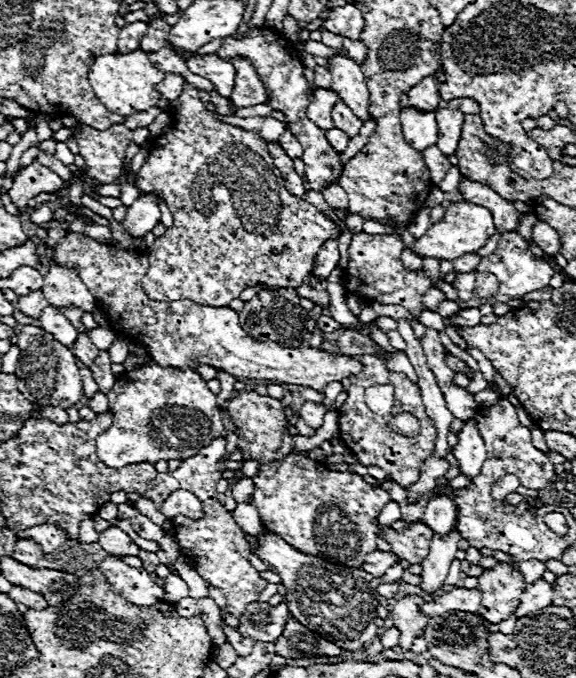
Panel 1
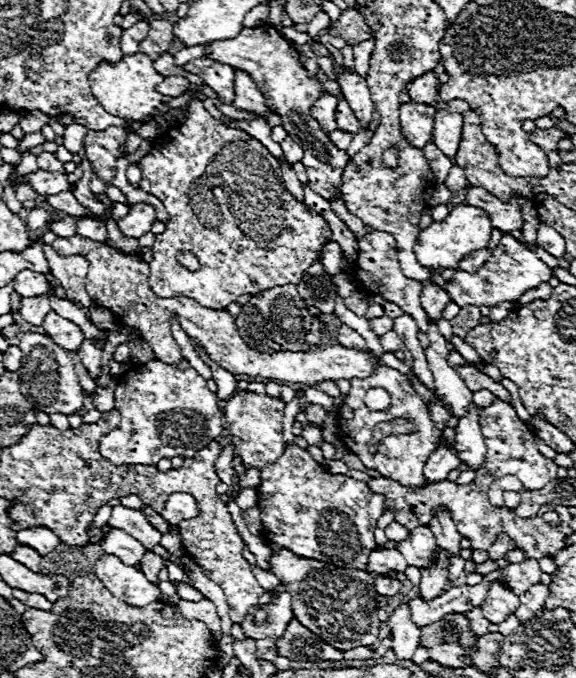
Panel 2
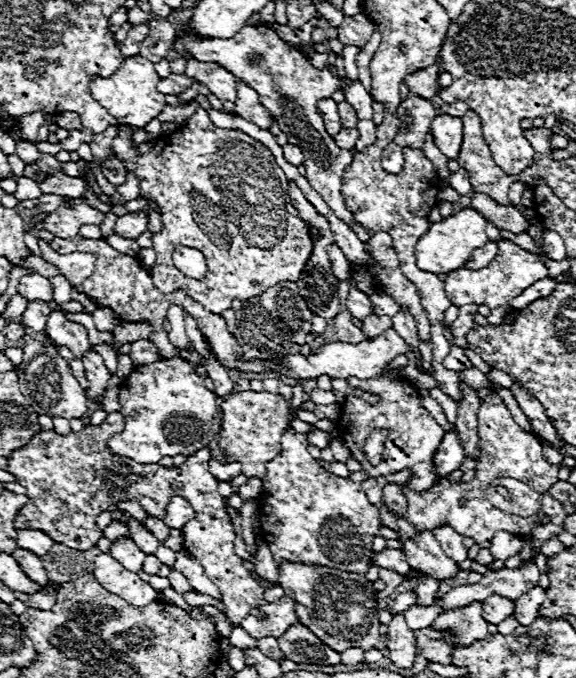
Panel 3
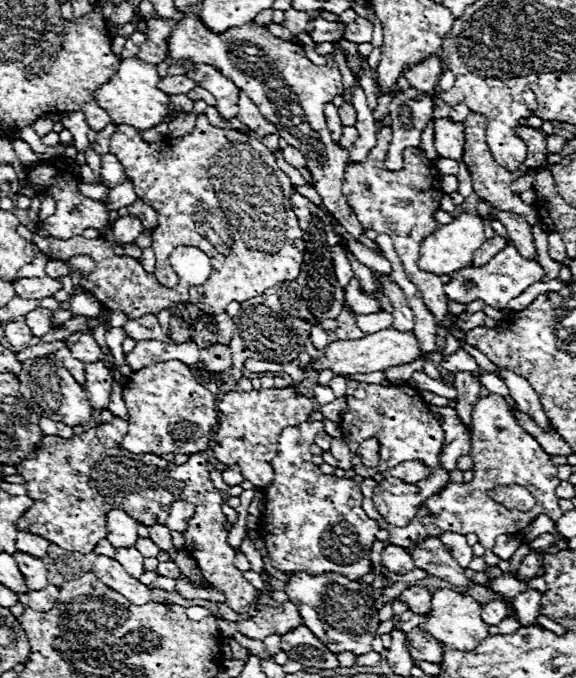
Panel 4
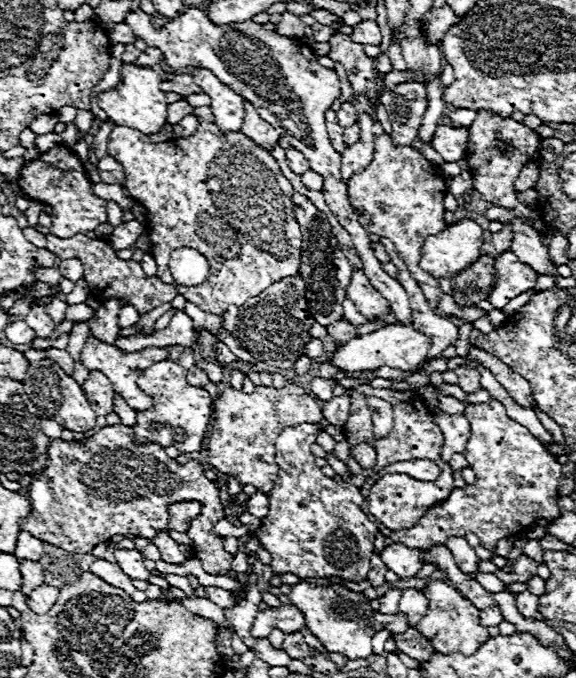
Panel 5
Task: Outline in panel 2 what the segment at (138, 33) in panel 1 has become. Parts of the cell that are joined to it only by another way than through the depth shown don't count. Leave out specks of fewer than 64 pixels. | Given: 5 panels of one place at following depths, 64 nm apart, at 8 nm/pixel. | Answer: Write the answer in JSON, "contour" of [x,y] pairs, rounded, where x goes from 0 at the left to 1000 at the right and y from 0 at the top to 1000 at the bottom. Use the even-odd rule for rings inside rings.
{"contour":[[[243,29],[233,38],[212,44],[212,53],[208,53],[212,80],[222,83],[229,77],[240,77],[240,65],[253,56],[253,50],[257,50],[257,32],[253,29]]]}

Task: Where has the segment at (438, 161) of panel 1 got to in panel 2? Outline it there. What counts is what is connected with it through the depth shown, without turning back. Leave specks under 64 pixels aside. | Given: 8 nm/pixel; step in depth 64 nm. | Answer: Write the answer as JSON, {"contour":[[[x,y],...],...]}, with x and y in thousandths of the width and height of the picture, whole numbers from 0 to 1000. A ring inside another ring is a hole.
{"contour":[[[740,212],[736,218],[733,218],[733,224],[736,224],[736,230],[743,233],[743,242],[747,242],[747,248],[750,248],[750,254],[753,254],[753,260],[757,260],[757,271],[767,271],[771,265],[774,265],[774,260],[778,260],[778,251],[785,248],[785,239],[778,236],[778,230],[771,230],[760,218],[757,218],[757,212]]]}

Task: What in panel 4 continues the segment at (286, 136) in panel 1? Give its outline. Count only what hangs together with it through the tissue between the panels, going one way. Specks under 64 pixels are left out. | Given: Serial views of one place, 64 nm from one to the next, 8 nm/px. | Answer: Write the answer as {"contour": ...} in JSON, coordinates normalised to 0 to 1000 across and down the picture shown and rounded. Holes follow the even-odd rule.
{"contour":[[[497,215],[493,221],[493,236],[503,242],[503,245],[510,245],[510,248],[528,248],[531,245],[531,233],[528,233],[528,227],[521,224],[521,221],[514,221],[514,218],[507,218],[507,215]]]}

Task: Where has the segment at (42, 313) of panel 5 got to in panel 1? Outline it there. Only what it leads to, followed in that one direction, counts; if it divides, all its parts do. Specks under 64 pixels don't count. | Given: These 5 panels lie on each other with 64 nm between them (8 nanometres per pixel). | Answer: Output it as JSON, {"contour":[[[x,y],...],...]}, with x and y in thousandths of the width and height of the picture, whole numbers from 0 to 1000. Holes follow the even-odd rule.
{"contour":[[[73,428],[52,431],[49,437],[35,437],[35,442],[31,442],[35,460],[45,463],[45,466],[52,466],[52,469],[59,469],[59,472],[69,469],[69,463],[73,463],[73,457],[76,457],[80,451],[87,451],[87,448],[83,448],[83,442],[76,440]]]}

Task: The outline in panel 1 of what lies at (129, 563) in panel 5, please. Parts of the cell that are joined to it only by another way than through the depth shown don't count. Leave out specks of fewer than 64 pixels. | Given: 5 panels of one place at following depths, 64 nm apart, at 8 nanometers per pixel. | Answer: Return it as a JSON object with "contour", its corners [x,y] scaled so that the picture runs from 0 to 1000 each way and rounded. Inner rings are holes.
{"contour":[[[191,776],[174,788],[170,802],[194,820],[215,820],[215,817],[229,817],[240,820],[243,805],[205,776]]]}

